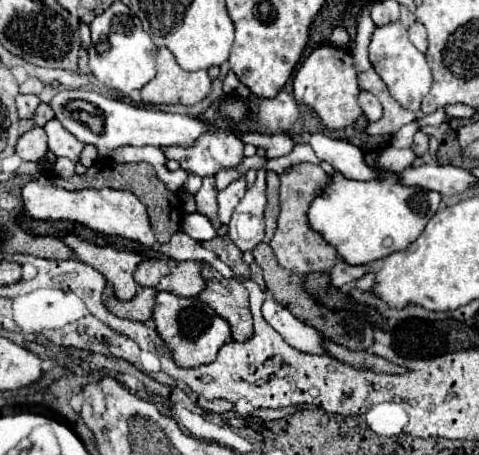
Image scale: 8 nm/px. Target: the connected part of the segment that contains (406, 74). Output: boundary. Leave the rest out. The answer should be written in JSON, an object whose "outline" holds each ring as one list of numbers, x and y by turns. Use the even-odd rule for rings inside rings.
{"outline":[[400,22,386,24,386,26,374,30,372,42,370,42,370,64,378,72,378,76,384,80,392,98,398,104,402,104,404,108,414,110,414,112,420,110,422,98,430,92,432,74,430,74,430,66,428,66,424,54,414,48,414,44,408,40,408,30]]}

